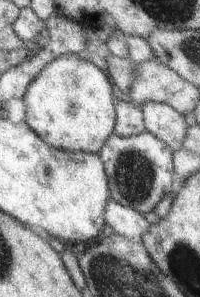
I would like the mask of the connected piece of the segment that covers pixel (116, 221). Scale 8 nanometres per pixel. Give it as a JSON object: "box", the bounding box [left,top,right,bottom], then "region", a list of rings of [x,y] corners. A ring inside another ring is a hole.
{"box":[104,199,151,239],"region":[[[111,199],[106,204],[104,220],[110,226],[110,230],[114,230],[114,233],[130,239],[142,238],[151,226],[141,212],[122,206]]]}

